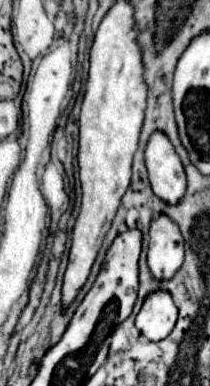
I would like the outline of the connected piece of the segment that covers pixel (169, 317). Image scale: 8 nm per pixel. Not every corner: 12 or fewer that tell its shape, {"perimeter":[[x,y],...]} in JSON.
{"perimeter":[[167,291],[145,299],[135,325],[149,341],[161,341],[177,321]]}

